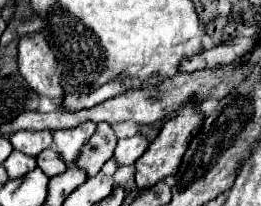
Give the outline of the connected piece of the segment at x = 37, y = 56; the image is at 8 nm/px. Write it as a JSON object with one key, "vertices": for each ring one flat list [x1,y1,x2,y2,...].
{"vertices":[[41,33,25,35,19,41,19,71,33,91,45,95,55,107,63,103,59,63]]}

